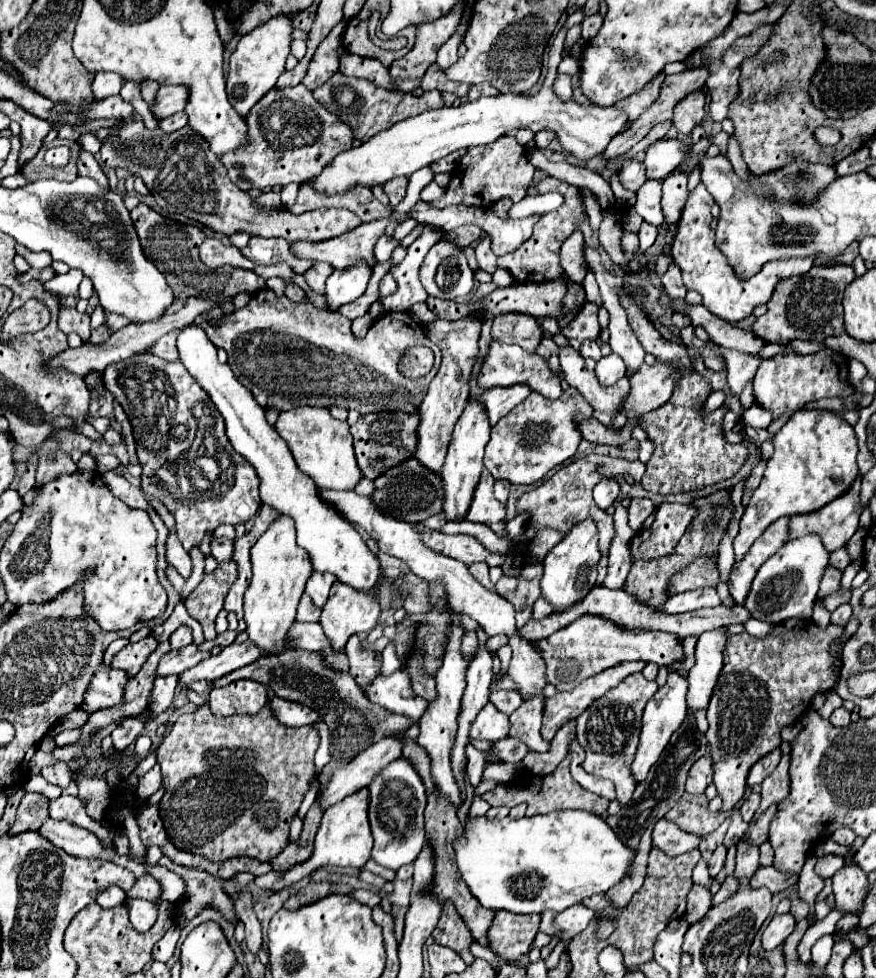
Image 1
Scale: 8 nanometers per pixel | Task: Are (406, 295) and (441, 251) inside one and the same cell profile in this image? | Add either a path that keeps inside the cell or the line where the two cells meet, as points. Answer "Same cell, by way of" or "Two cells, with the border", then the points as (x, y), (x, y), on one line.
Two cells, with the border (429, 297), (420, 282), (419, 271), (430, 248), (439, 240)

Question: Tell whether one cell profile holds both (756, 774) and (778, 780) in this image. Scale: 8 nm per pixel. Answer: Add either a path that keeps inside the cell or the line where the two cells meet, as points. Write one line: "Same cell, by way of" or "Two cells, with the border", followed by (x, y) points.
Two cells, with the border (760, 785), (762, 784), (762, 780), (770, 776), (770, 774), (775, 770), (775, 767), (778, 766), (783, 754)

